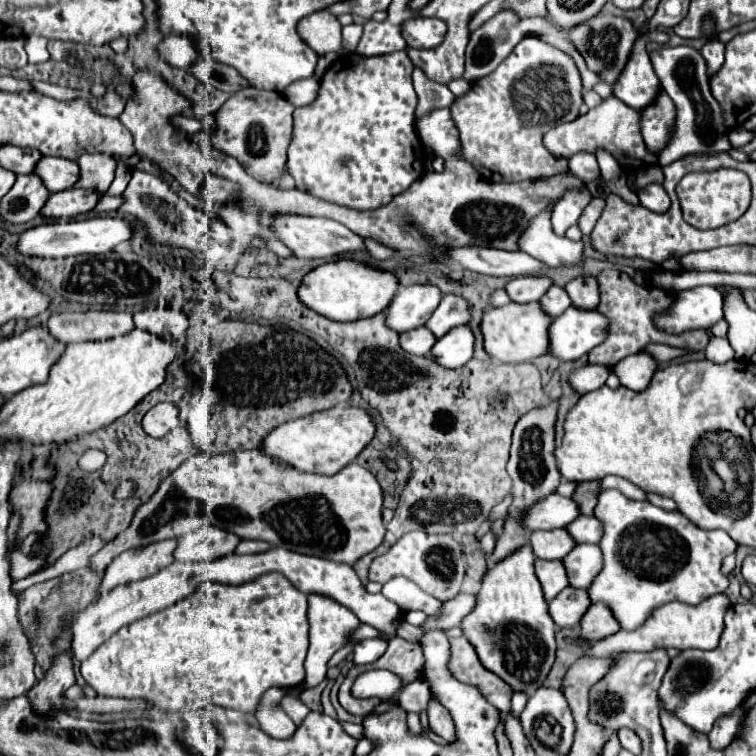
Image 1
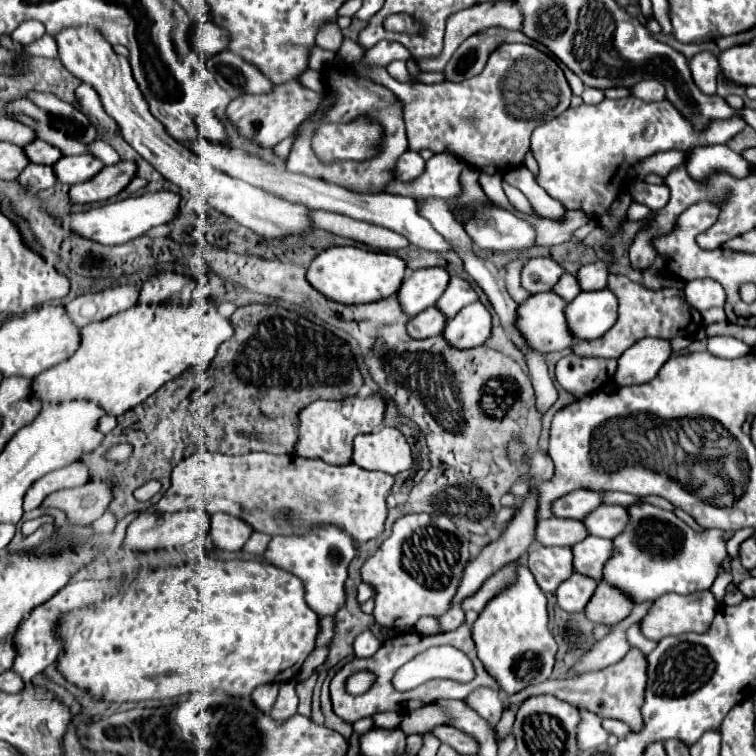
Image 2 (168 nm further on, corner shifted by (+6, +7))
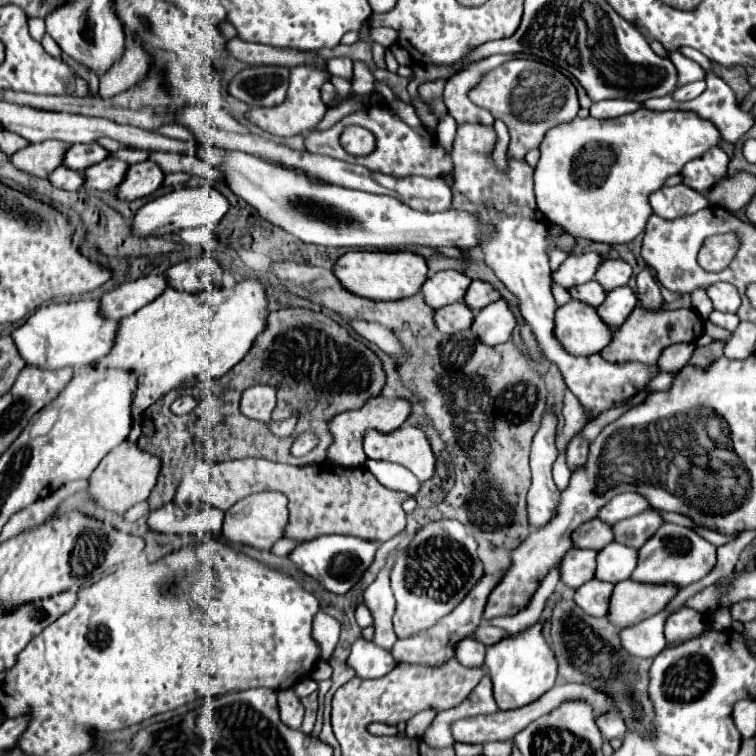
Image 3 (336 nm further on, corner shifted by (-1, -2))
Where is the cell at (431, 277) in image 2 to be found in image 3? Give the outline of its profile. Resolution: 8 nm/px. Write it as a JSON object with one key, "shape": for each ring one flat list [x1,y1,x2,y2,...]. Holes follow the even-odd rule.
{"shape":[[449,269,449,271,439,271,431,275,421,287,421,293,427,305,431,305,433,309,439,309,461,301,469,285,471,285,471,279,465,273]]}

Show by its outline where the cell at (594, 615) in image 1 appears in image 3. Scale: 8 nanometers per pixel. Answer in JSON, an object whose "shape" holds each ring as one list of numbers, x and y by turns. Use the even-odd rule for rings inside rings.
{"shape":[[625,579,615,585,609,607,609,619,621,627,639,623,663,611,677,593,679,587,675,587,675,583,655,585]]}

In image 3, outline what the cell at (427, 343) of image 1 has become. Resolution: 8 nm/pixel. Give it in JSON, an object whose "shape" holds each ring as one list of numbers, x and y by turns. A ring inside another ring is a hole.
{"shape":[[459,301,447,307,437,309,435,313,435,323,439,327,439,331,443,333,455,333,455,331,463,331,467,327,473,325,473,311,467,307,467,303]]}

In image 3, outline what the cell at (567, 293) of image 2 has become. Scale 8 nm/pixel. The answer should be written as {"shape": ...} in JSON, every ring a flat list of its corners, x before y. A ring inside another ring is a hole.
{"shape":[[587,281,587,283,579,285,579,287,571,287,569,293,571,293,573,299,585,301,585,303,589,303,593,307,599,307,605,301,605,295,607,295,605,289,597,281]]}

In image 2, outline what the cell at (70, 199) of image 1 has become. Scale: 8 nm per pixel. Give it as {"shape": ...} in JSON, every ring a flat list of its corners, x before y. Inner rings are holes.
{"shape":[[118,162,114,166,104,166,94,178,70,186,68,198,72,204,90,204,104,202,114,198,132,178,136,166,132,162]]}

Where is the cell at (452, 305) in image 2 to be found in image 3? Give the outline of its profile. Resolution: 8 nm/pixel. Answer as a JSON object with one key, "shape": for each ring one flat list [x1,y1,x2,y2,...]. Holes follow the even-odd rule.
{"shape":[[475,279,475,281,469,285,467,293,465,293,465,303,477,313,477,311,481,311,483,307,487,307,489,303,497,301,499,297,501,297,499,291,497,291,491,283]]}

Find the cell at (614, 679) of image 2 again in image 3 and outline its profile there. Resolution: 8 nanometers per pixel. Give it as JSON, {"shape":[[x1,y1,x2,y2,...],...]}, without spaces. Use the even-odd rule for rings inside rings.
{"shape":[[569,683,569,685,555,685,551,691,547,691,543,697,539,697,535,703,529,703,525,707,513,709,513,711,497,711,493,715,477,715,477,717,469,717,469,719,459,719,453,723,451,731,457,743,489,743,489,741,511,741,519,731,523,731,529,723,533,723,535,719,539,719,541,715,553,711,559,703,569,701,569,699,583,699,587,703,593,705,595,713,605,713,613,709,613,701,609,695,605,695,603,691,593,689,591,685,579,685,579,683]]}

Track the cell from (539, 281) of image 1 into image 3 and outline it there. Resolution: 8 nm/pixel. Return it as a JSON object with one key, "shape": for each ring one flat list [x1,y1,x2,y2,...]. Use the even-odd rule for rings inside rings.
{"shape":[[591,251,591,253,581,253,581,255,571,255,563,261,563,265,559,267,559,271,553,273,553,279,571,289,575,285,581,285,581,283,587,283,587,281,593,281,595,279,595,273,599,269,599,265,603,263,601,255]]}

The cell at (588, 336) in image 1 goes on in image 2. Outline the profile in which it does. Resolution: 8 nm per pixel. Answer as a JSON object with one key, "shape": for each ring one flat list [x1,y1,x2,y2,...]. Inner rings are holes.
{"shape":[[604,288,596,292,580,292,566,304,568,330,576,340,596,340,616,322,616,298]]}

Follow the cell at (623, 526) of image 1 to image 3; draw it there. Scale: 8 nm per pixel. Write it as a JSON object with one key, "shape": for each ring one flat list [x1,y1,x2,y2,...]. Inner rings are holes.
{"shape":[[665,523,641,549,639,549,639,563,631,579,641,583,677,583,685,587,703,579,715,567,715,545,705,541,699,533,679,527,673,523]]}

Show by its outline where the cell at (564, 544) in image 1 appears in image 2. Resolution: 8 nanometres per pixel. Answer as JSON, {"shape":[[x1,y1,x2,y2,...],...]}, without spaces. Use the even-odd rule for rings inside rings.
{"shape":[[548,518,536,524,536,542,542,546,574,546,588,536,580,520]]}

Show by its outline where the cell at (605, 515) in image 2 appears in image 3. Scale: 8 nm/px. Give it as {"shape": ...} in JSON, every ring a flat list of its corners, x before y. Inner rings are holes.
{"shape":[[649,509,645,513,639,513,635,517,623,519,619,523,613,525,615,529,615,541,627,545,627,547,643,547,643,543,647,539,651,539,651,535,655,535,655,531,663,525,661,515,655,509]]}

